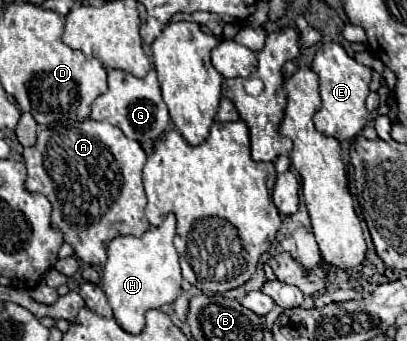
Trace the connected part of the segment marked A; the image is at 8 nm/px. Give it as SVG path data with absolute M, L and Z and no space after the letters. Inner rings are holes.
M85 119L83 123L73 123L73 125L53 125L53 127L41 127L39 135L37 135L37 143L35 147L27 147L23 151L23 161L27 165L27 183L25 187L29 191L37 191L37 193L43 193L51 205L53 205L53 223L63 231L65 235L65 243L69 243L75 251L75 255L85 261L85 263L91 263L93 267L101 267L107 259L107 243L111 239L115 239L117 235L143 235L147 229L149 229L149 221L145 219L145 205L147 205L147 197L145 197L145 191L143 191L143 181L141 181L141 171L143 171L143 165L145 165L145 151L141 149L141 145L133 139L127 139L123 135L123 131L119 127L113 127L111 123L101 123L101 121L93 121L93 119Z

